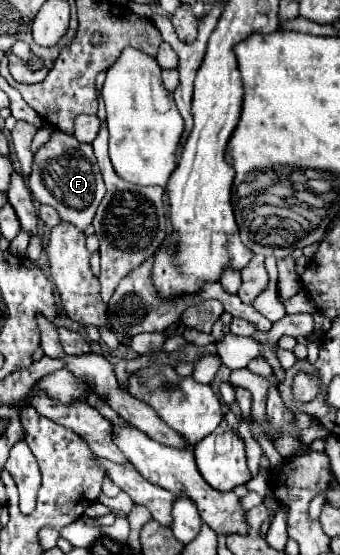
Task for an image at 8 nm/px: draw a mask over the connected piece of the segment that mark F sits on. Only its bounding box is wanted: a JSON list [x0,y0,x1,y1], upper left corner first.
[27,130,105,230]

